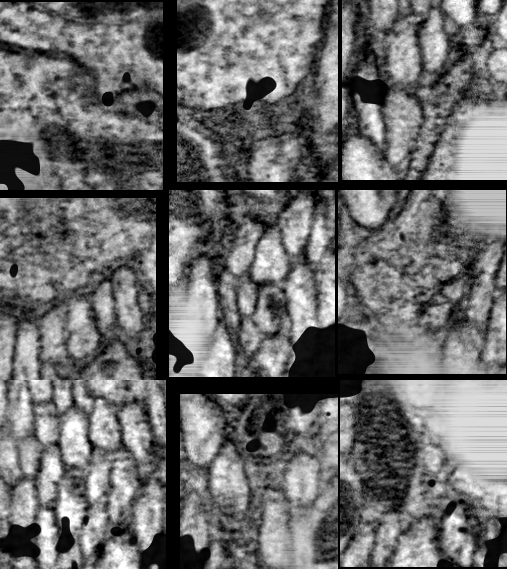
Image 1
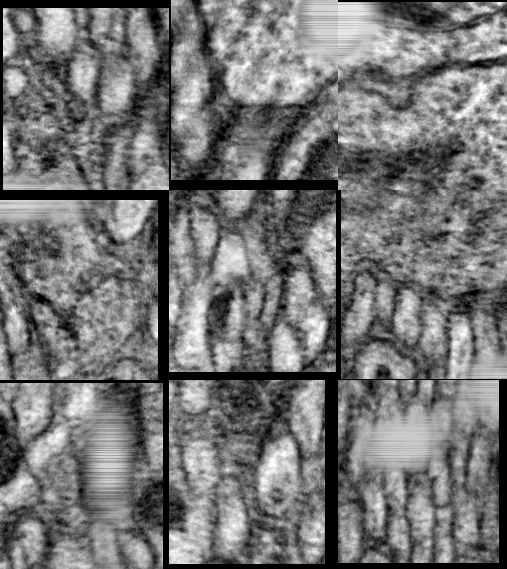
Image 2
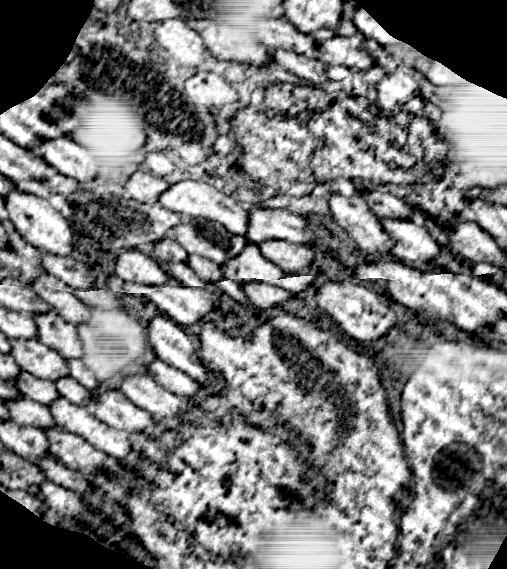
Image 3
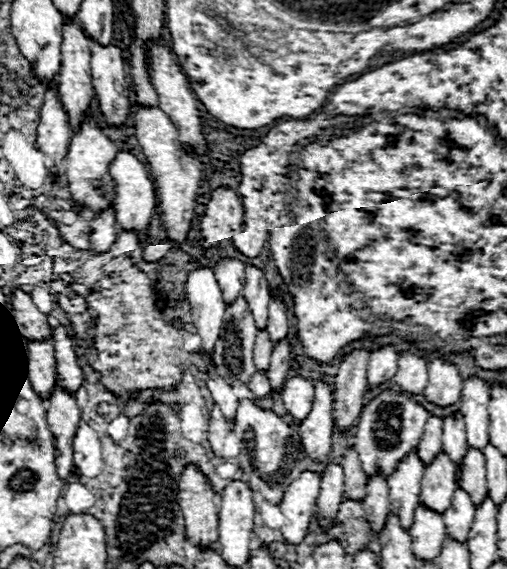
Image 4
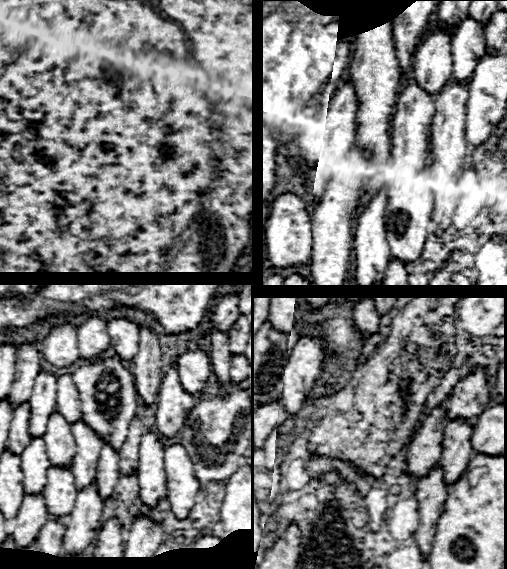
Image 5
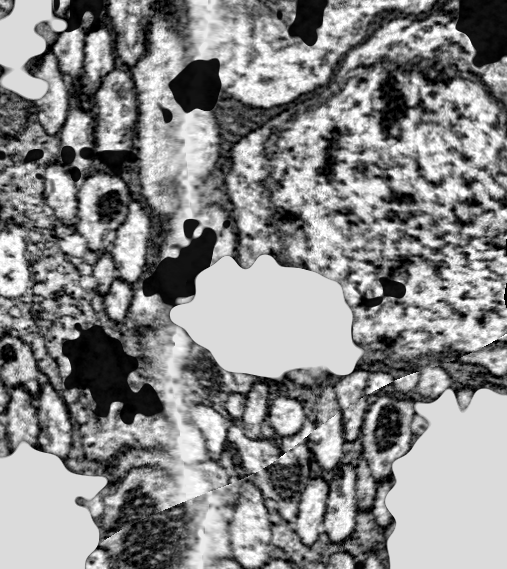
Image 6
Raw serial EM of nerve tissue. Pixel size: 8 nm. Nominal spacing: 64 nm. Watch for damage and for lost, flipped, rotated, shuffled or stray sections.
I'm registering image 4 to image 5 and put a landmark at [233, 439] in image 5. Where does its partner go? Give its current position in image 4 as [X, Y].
[253, 465]

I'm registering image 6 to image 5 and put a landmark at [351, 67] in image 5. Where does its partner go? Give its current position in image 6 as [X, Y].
[185, 47]

